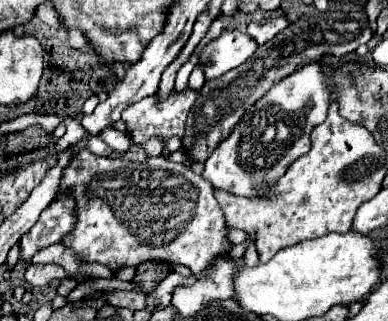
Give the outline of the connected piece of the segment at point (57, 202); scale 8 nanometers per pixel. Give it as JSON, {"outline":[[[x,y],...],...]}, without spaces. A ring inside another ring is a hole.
{"outline":[[[65,192],[65,196],[57,196],[41,212],[37,224],[21,238],[21,258],[31,262],[37,250],[61,242],[65,234],[73,232],[73,222],[77,222],[75,200]]]}

